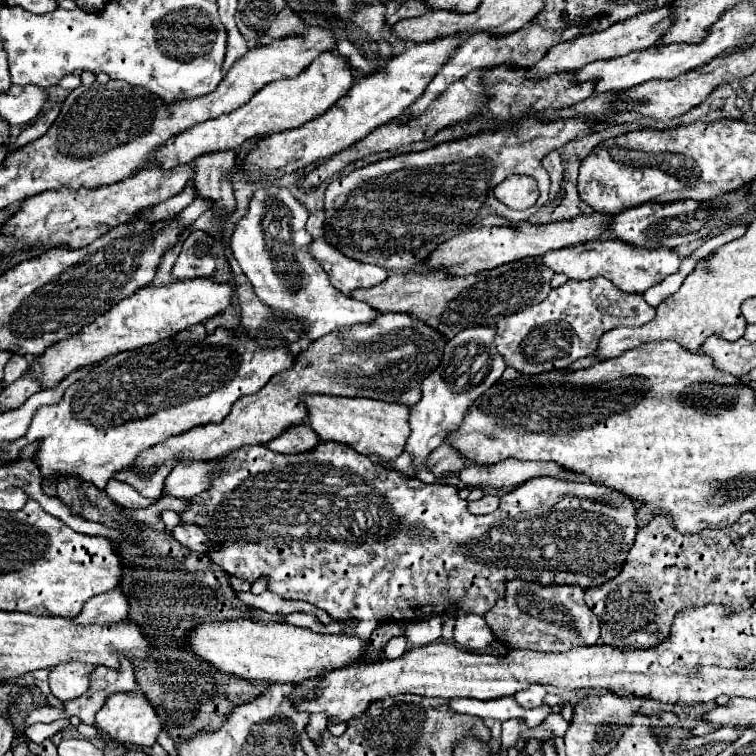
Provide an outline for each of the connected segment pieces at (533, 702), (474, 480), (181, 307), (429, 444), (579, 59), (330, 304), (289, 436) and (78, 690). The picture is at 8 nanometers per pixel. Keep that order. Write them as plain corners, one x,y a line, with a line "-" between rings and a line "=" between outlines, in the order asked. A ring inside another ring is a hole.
533,683
533,687
529,689
523,689
523,691
517,691
513,695
513,699
523,707
523,709
531,709
531,707
537,707
543,703
543,697
545,697
545,687
543,685
537,685
=
505,459
493,465
479,465
469,463
461,473
461,481
465,487
477,485
491,485
499,487
517,487
533,477
555,477
561,481
579,481
575,471
569,471
555,461
519,461
519,459
=
197,277
185,281
173,281
159,287
143,287
137,295
123,299
117,307
111,307
97,323
91,323
81,331
81,335
73,335
73,339
65,339
65,343
57,343
57,347
49,347
45,355
37,357
31,365
31,371
39,377
43,387
57,385
65,375
75,371
77,367
99,363
105,357
117,355
125,349
137,349
149,343
157,343
159,339
171,337
181,329
187,329
195,323
201,323
209,317
219,315
237,295
237,285
231,281
219,283
213,277
=
469,327
457,333
445,345
441,365
421,385
423,397
417,403
417,407
411,407
411,417
409,417
411,435
407,439
405,451
411,455
411,463
417,479
427,484
437,481
437,477
427,469
429,453
441,443
445,443
445,439
461,427
465,415
469,415
475,401
489,387
495,385
495,381
501,377
503,371
505,371
505,361
493,345
493,327
=
671,3
661,7
661,9
643,11
639,15
633,15
633,17
625,19
625,21
613,23
611,27
607,27
603,31
579,35
573,41
565,41
565,43
559,43
557,47
551,47
545,53
545,57
533,67
531,77
535,77
535,75
543,77
543,75
551,75
551,73
557,73
557,71
577,71
577,69
585,67
591,61
597,61
597,59
611,59
611,57
617,57
617,55
627,55
629,51
651,47
657,41
661,41
661,37
669,31
671,25
673,25
673,5
=
265,185
253,193
245,217
231,233
229,249
251,281
255,295
273,311
291,315
313,341
343,327
373,323
379,311
339,293
331,285
325,269
309,253
313,237
305,229
307,217
309,211
287,187
=
297,425
285,431
285,435
279,435
277,439
273,439
267,447
277,453
307,453
307,451
313,451
319,443
321,439
319,435
315,435
311,427
=
77,661
61,663
61,665
53,667
49,673
51,693
57,699
61,699
63,703
81,697
89,687
89,673
93,669
95,669
93,665
77,663

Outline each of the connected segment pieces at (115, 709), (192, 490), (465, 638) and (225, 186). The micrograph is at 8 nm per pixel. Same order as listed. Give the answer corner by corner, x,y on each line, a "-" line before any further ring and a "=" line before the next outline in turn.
113,693
97,711
95,719
97,719
95,727
99,729
99,733
109,733
117,741
137,743
145,747
153,745
165,727
163,721
159,719
157,709
153,707
153,703
149,703
149,699
143,693
=
223,459
209,461
179,461
165,479
163,493
173,497
195,497
207,491
217,475
221,475
=
461,615
455,621
455,643
459,647
465,647
467,651
481,651
485,649
495,637
491,629
487,627
485,619
481,615
=
235,151
205,153
193,161
197,173
193,177
197,193
205,199
215,199
215,211
233,211
235,197
231,189
229,169
235,163

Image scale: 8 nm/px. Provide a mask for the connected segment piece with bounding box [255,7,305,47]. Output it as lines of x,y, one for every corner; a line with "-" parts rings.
285,7
281,9
281,13
275,17
275,21
271,23
269,31
265,35
259,35
257,37
257,43
255,47
265,47
265,45
271,45
275,41
281,41
285,37
291,37
291,35
301,35
305,31
305,21
293,13
293,9

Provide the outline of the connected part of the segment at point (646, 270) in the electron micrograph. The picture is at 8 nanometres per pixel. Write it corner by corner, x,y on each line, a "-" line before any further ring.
595,239
595,241
579,243
573,247
563,247
563,249
543,255
543,263
547,263
547,267
551,267
557,273
565,273
567,277
579,279
579,281
603,275
611,279
617,287
621,287
621,291
629,291
629,293
643,293
649,287
661,283
667,275
679,269
681,261
683,257
669,247
645,249
645,247
629,245
619,239
607,239
607,241

